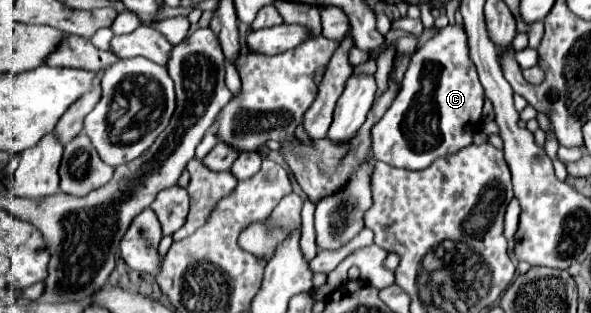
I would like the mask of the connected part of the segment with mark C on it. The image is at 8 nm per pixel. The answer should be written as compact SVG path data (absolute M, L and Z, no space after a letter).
M448 25L446 29L440 29L440 33L434 39L430 39L422 49L418 49L412 55L400 93L396 95L394 103L384 113L384 117L372 127L372 155L374 159L384 161L392 167L410 171L426 169L438 157L448 157L474 143L474 133L482 125L482 103L484 103L484 89L480 85L476 67L468 57L466 33L462 25L456 27Z

